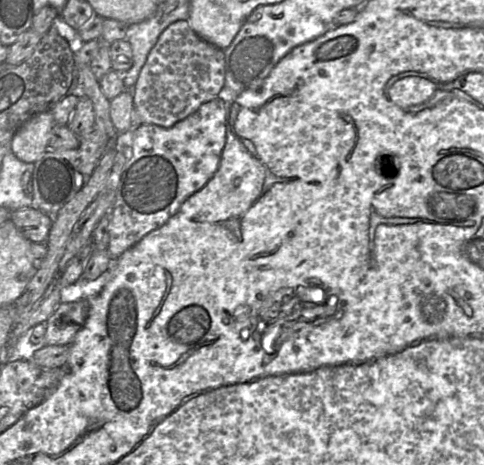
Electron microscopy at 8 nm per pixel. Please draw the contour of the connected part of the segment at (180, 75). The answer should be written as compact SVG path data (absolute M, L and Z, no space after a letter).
M179 20L172 23L169 27L167 27L162 34L160 35L158 41L151 49L150 53L148 54L147 60L144 63L138 80L133 88L127 88L133 90L133 109L132 109L132 128L137 128L141 124L154 124L158 126L162 126L165 128L169 128L176 124L177 122L185 119L192 113L194 113L202 103L205 103L215 97L223 90L225 85L225 73L226 73L226 66L225 66L225 54L224 50L212 45L211 43L205 41L199 35L197 35L194 30L191 28L188 20Z

